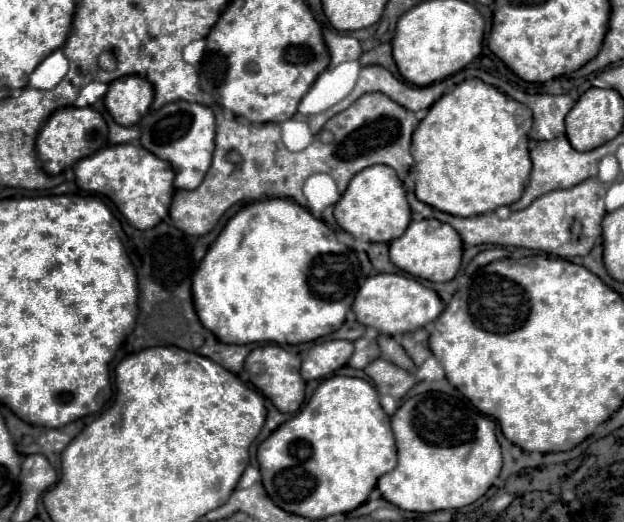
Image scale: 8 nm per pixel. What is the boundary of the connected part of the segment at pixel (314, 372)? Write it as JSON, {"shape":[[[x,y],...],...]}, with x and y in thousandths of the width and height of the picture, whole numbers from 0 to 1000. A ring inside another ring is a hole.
{"shape":[[[524,651],[505,659],[482,701],[486,728],[518,724],[556,697],[566,678],[566,655],[559,651]]]}

